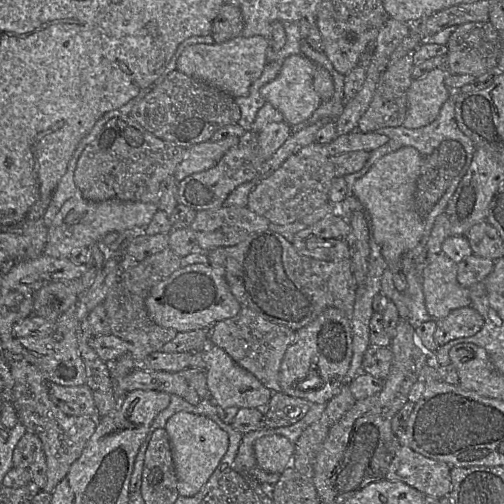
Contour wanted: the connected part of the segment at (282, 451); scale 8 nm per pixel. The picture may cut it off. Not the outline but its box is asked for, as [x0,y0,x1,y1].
[254,435,295,474]

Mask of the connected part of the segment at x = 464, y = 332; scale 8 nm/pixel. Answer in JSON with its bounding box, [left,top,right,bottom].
[434,307,483,346]

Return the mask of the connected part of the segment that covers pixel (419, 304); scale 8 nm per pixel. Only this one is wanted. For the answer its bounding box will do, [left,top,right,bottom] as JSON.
[380,257,432,329]

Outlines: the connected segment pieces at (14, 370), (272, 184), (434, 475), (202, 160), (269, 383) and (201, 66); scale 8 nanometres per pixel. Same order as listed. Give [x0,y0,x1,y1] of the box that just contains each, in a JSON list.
[[9,360,97,493],[247,142,334,225],[385,445,451,499],[173,136,239,182],[209,307,294,392],[176,35,269,98]]

